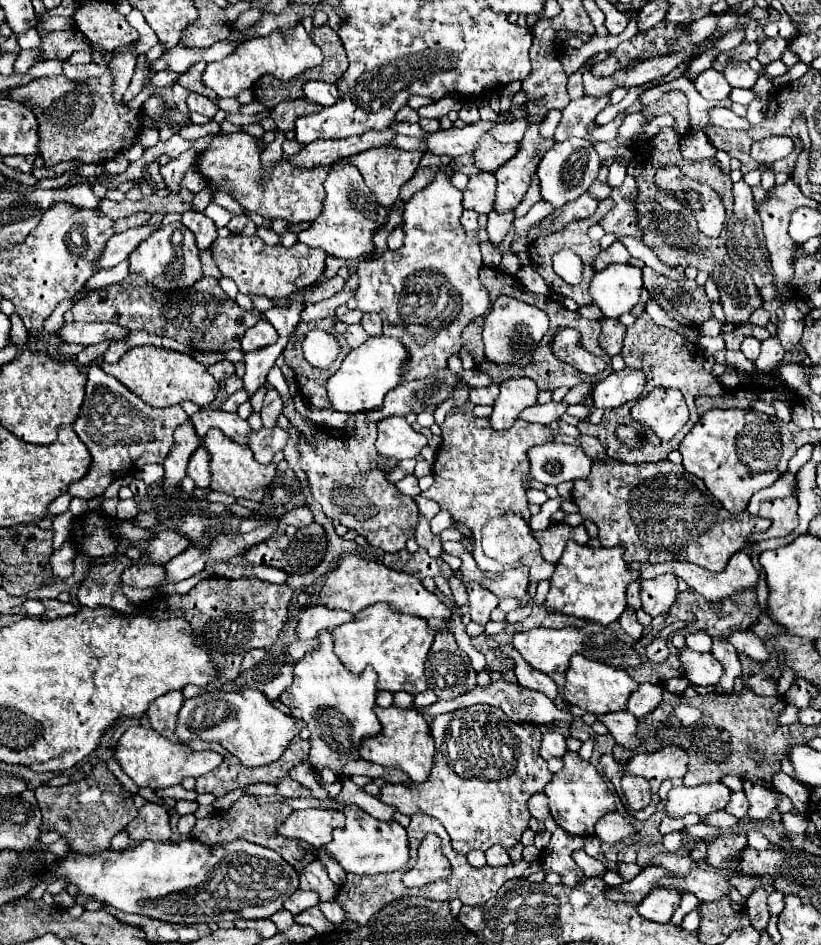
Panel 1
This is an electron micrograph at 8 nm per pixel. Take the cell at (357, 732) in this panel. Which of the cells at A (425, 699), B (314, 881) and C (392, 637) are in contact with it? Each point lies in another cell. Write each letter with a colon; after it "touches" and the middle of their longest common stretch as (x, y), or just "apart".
A: apart
B: apart
C: touches (350, 669)

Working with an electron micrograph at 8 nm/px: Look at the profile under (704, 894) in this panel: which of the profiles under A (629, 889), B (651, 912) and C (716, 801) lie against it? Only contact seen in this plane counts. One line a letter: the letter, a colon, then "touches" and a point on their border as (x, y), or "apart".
A: touches (664, 877)
B: touches (671, 886)
C: apart

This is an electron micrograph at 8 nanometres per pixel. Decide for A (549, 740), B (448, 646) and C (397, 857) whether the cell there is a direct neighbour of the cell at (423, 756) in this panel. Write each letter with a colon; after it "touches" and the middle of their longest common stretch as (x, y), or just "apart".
A: apart
B: apart
C: apart

